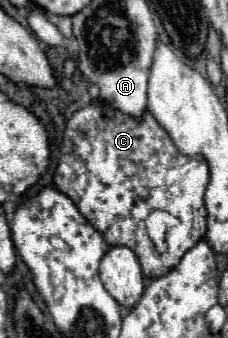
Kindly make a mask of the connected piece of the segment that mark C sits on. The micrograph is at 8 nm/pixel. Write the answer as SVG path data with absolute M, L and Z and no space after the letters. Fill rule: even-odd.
M92 101L70 117L60 153L54 185L76 203L80 213L98 229L106 243L130 247L146 277L156 279L166 275L180 263L182 255L204 237L208 217L204 207L208 163L202 155L196 155L194 159L198 165L188 165L192 159L176 149L170 135L158 125L150 111L140 119L134 119L108 107L104 101ZM172 171L180 171L176 183L170 181ZM156 209L168 211L182 223L180 243L172 243L164 255L154 249L144 225L148 215Z

